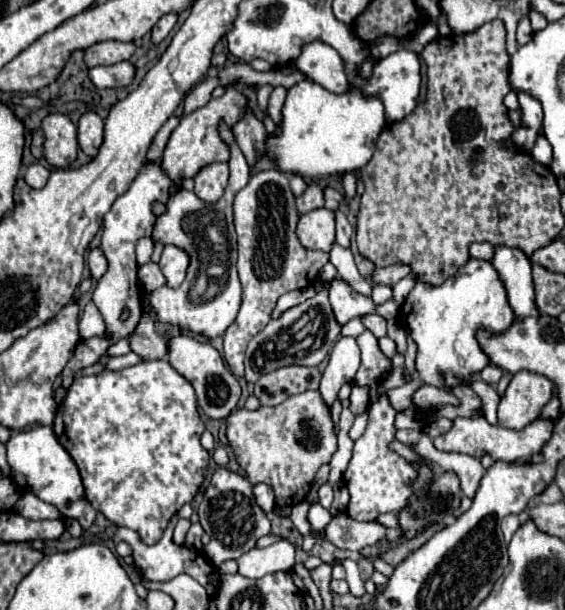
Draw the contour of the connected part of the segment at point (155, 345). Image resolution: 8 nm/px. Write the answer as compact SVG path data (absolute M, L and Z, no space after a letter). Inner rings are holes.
M149 291L141 293L141 319L127 339L131 351L143 359L165 357L165 339L159 333L155 333L155 313L149 305Z

